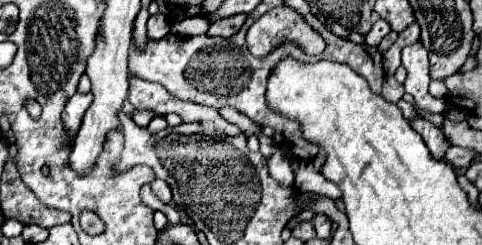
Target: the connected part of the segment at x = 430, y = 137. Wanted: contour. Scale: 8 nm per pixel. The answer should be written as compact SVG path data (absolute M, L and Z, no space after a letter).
M414 118L414 120L410 120L410 126L424 138L424 142L426 142L428 150L432 152L432 156L436 160L444 160L444 154L450 148L450 142L448 142L444 130L438 128L436 124L428 122L426 118Z

